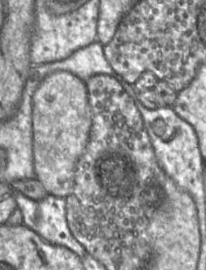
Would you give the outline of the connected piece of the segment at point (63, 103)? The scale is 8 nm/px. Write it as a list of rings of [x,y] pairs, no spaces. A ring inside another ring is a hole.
[[[55,71],[46,76],[32,97],[32,131],[35,179],[42,184],[48,195],[66,198],[72,192],[76,165],[88,143],[91,125],[85,82],[68,71]]]

